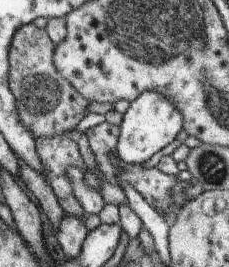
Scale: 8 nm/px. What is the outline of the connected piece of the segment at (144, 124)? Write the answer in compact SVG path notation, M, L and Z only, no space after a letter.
M153 91L144 92L130 103L128 111L124 114L124 120L119 126L119 136L115 148L117 158L122 162L142 165L172 143L182 126L183 117L168 100Z

